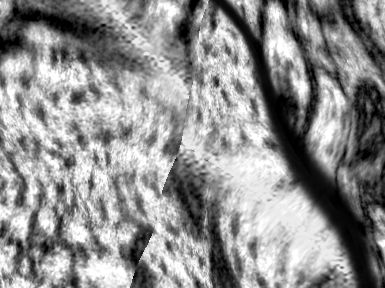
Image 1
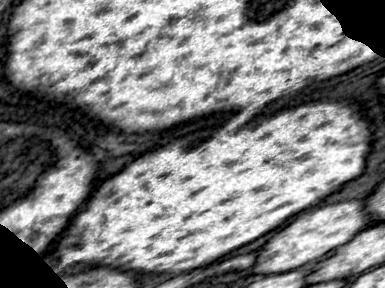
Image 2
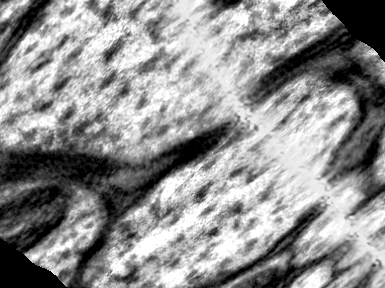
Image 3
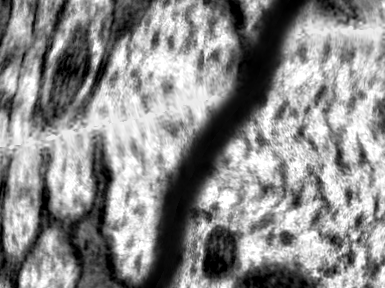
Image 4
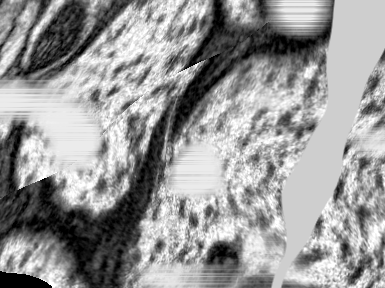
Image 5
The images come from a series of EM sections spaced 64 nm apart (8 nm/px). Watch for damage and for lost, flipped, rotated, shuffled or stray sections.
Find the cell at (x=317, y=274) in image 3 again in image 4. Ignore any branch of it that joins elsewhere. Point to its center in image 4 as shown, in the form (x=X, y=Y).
(x=24, y=101)

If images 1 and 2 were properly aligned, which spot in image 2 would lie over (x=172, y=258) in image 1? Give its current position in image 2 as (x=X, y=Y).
(x=259, y=53)

